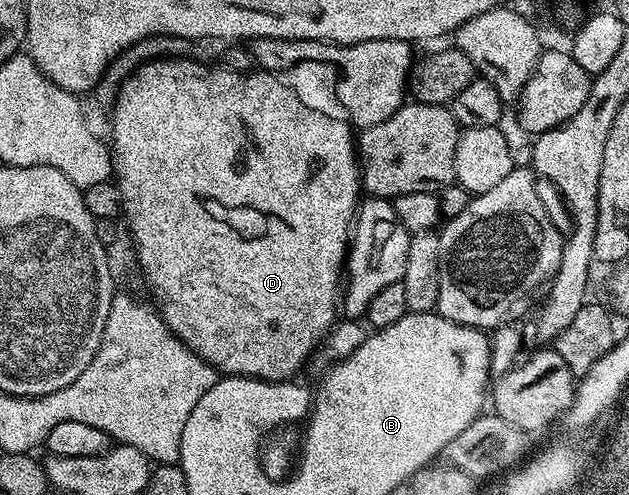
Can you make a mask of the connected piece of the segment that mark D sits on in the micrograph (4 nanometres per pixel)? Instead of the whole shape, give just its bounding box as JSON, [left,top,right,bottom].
[108,60,360,360]

